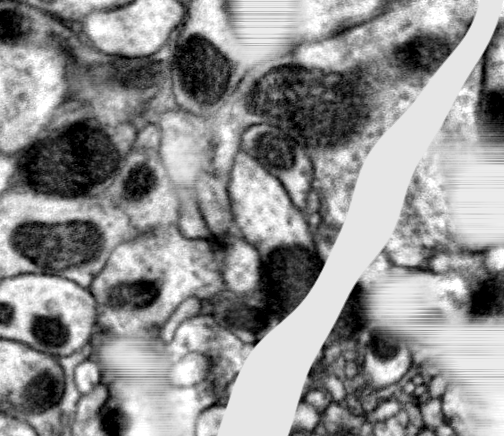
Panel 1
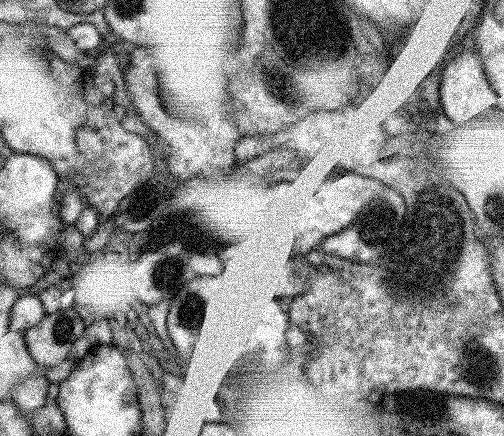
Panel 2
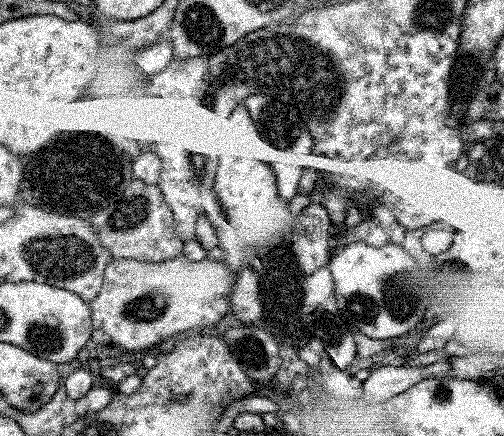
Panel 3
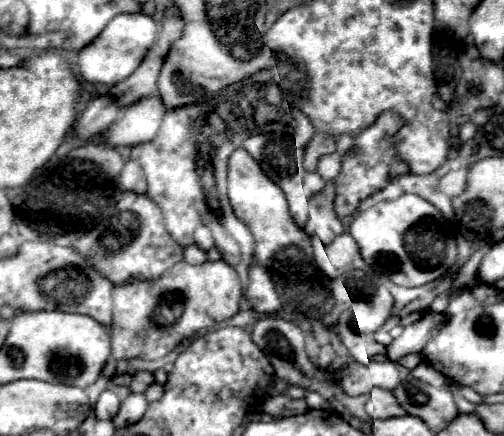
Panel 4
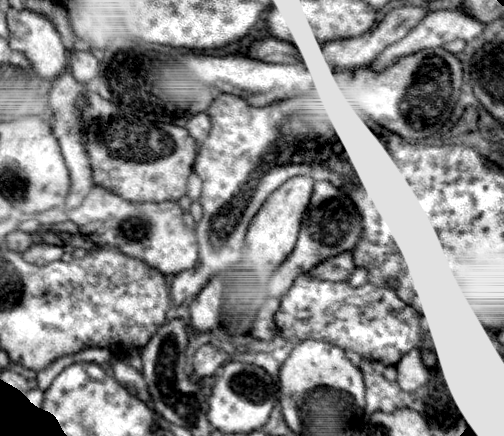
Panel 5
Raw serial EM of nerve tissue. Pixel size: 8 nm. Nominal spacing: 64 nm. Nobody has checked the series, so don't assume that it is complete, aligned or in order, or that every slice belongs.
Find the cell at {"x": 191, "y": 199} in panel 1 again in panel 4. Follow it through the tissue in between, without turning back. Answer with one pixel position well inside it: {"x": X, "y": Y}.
{"x": 194, "y": 255}

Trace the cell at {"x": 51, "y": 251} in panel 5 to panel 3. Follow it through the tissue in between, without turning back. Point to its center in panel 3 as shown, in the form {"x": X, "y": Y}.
{"x": 96, "y": 400}

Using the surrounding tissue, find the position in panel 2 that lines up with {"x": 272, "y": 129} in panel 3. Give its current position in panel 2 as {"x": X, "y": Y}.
{"x": 378, "y": 224}

